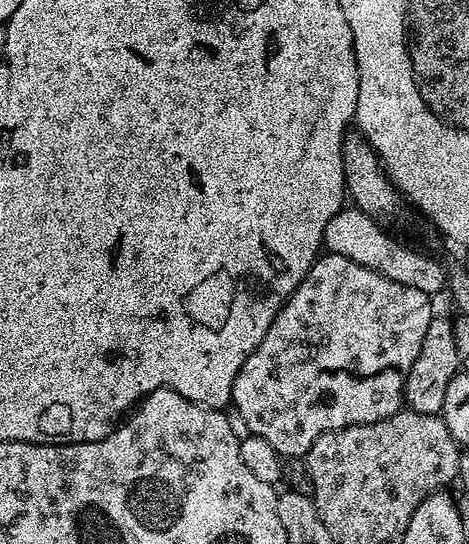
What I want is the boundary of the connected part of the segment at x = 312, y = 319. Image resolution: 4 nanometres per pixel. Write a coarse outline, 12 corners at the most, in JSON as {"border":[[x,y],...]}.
{"border":[[320,255],[231,387],[303,458],[400,411],[430,295]]}

